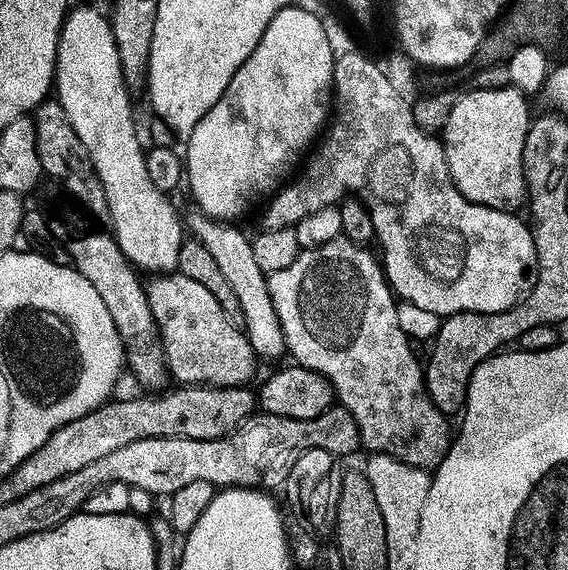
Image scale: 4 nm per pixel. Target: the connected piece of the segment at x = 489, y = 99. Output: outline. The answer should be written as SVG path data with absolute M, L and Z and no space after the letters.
M512 87L504 88L473 89L461 98L458 96L443 128L443 144L457 190L471 203L511 213L527 201L521 160L531 114L526 94Z

